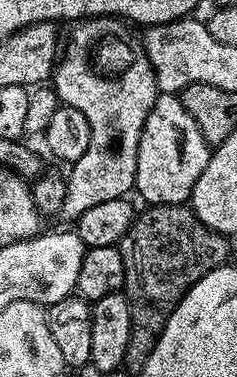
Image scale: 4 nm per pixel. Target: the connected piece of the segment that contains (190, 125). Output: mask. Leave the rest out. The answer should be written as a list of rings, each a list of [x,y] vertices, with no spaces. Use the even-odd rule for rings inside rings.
[[[160,93],[156,98],[145,128],[141,128],[141,144],[137,144],[137,176],[134,193],[144,198],[144,203],[160,206],[177,206],[186,203],[193,192],[193,184],[205,164],[209,164],[212,147],[208,146],[197,120],[185,112],[179,94]]]

